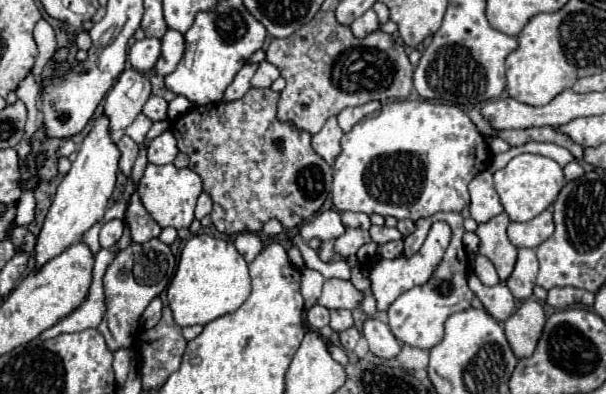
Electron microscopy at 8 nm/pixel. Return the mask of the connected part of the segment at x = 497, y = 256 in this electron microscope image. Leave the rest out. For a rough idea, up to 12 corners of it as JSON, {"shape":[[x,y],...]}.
{"shape":[[508,215],[480,223],[478,253],[494,263],[502,281],[516,265],[518,249],[506,235]]}

